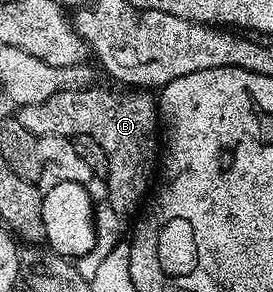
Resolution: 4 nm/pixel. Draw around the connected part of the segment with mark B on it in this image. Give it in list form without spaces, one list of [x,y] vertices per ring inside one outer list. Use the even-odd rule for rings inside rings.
[[[88,86],[82,90],[70,88],[53,94],[40,104],[22,105],[17,118],[25,130],[38,137],[45,134],[72,138],[88,136],[98,142],[101,150],[105,150],[105,158],[109,158],[109,174],[105,177],[106,203],[111,204],[119,216],[131,218],[148,199],[147,187],[151,184],[151,175],[157,172],[157,157],[161,152],[157,100],[147,90],[131,90],[128,96],[118,96],[111,88],[95,87]]]

